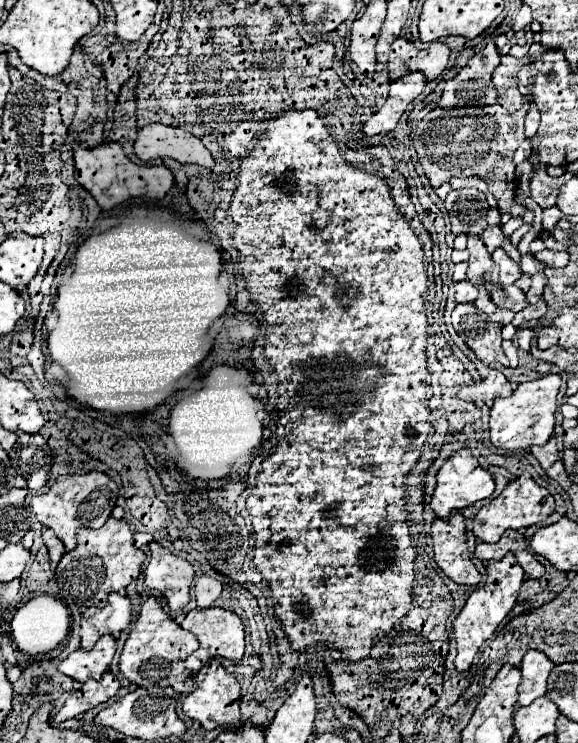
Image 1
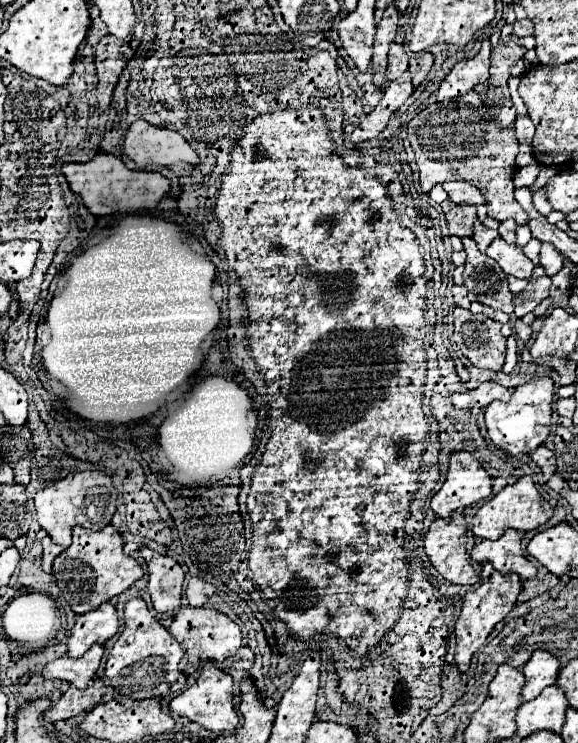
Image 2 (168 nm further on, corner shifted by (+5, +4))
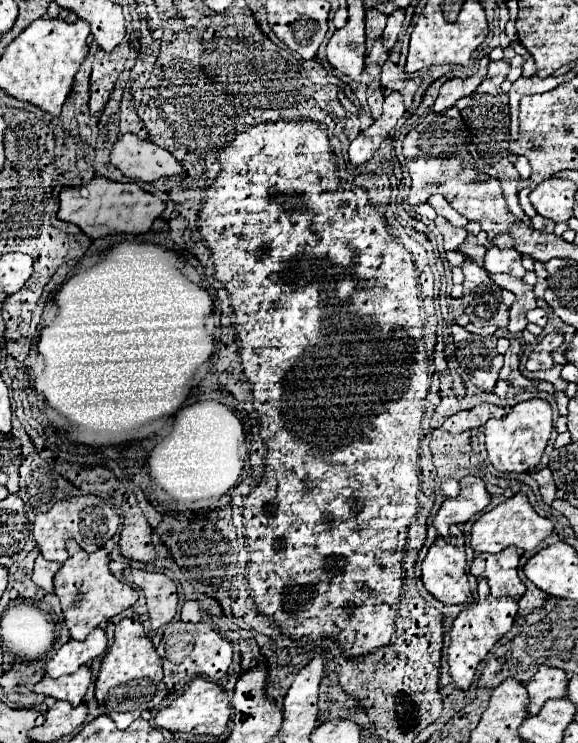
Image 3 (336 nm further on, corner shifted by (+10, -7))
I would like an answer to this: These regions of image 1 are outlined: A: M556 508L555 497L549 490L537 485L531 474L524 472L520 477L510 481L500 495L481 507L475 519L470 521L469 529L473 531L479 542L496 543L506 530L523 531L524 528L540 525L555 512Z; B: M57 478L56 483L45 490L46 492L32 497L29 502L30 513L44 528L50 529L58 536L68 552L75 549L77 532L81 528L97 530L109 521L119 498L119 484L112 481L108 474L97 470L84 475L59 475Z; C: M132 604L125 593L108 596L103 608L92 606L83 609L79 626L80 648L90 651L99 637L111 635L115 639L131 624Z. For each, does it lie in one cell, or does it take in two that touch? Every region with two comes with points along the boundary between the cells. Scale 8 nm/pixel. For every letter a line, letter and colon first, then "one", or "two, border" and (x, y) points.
A: one
B: one
C: one

